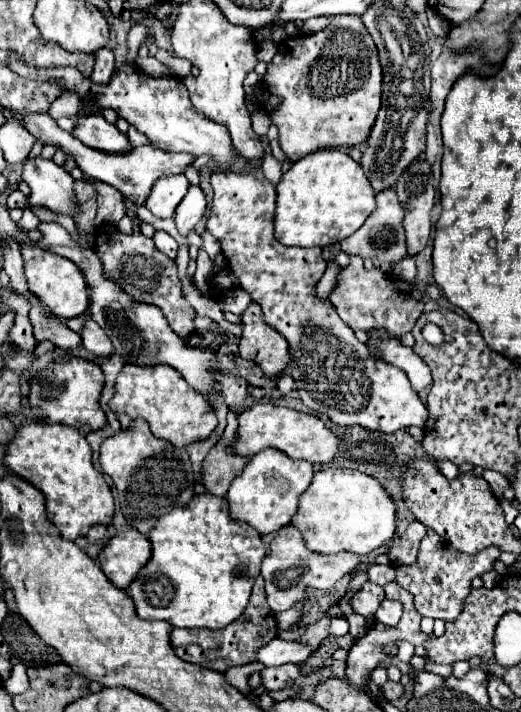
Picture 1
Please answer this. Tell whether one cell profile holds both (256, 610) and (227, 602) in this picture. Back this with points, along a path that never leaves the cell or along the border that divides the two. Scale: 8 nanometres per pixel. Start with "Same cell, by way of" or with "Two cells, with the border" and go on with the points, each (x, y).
Two cells, with the border (172, 628), (208, 628), (208, 631), (219, 631), (226, 628), (231, 622), (238, 620), (239, 616), (243, 615), (254, 586)

